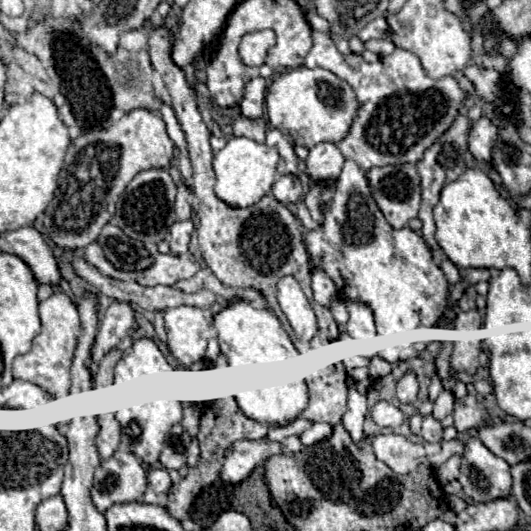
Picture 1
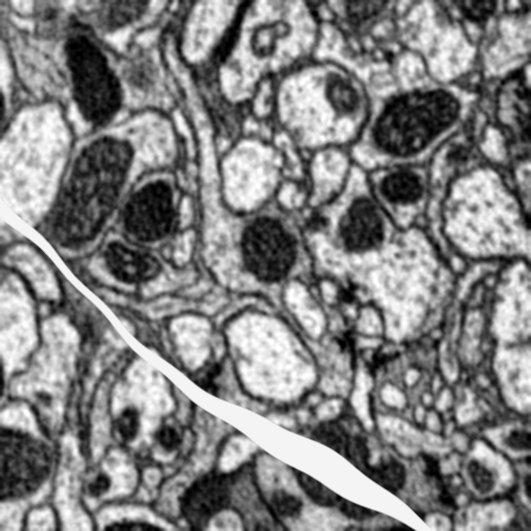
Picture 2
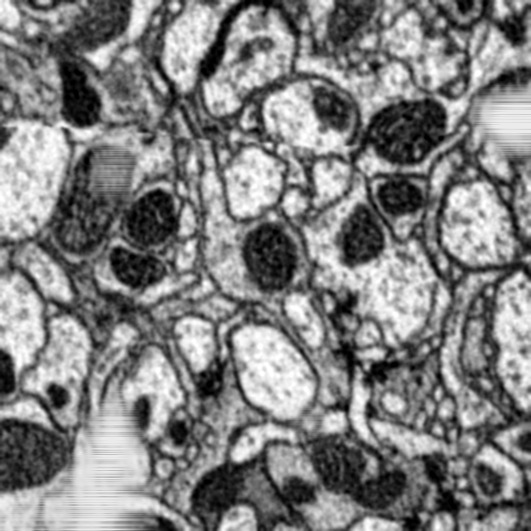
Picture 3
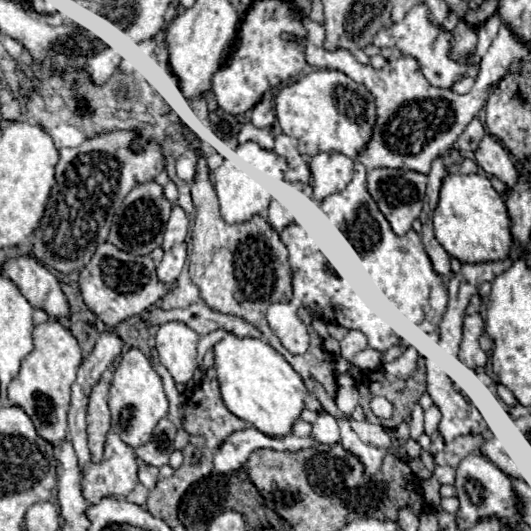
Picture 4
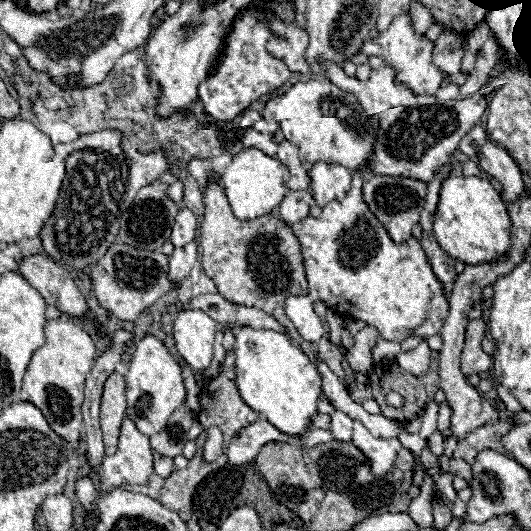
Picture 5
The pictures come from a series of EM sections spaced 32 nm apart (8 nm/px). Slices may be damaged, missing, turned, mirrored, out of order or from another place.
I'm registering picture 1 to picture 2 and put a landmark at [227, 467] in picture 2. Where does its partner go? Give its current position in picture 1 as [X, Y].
[235, 473]

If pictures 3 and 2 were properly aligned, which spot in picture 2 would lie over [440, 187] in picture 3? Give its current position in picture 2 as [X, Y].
[441, 176]

